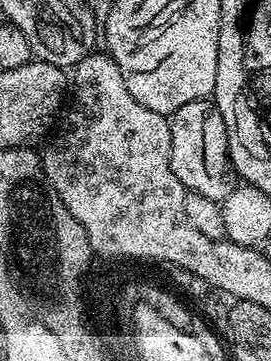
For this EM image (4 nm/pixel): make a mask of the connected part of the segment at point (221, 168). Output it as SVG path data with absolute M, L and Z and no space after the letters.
M201 98L192 100L192 104L184 104L170 118L172 132L172 172L176 172L176 180L184 184L187 190L200 196L208 196L208 200L223 202L233 192L236 175L230 164L230 145L228 132L224 124L224 116L220 116L213 101Z

